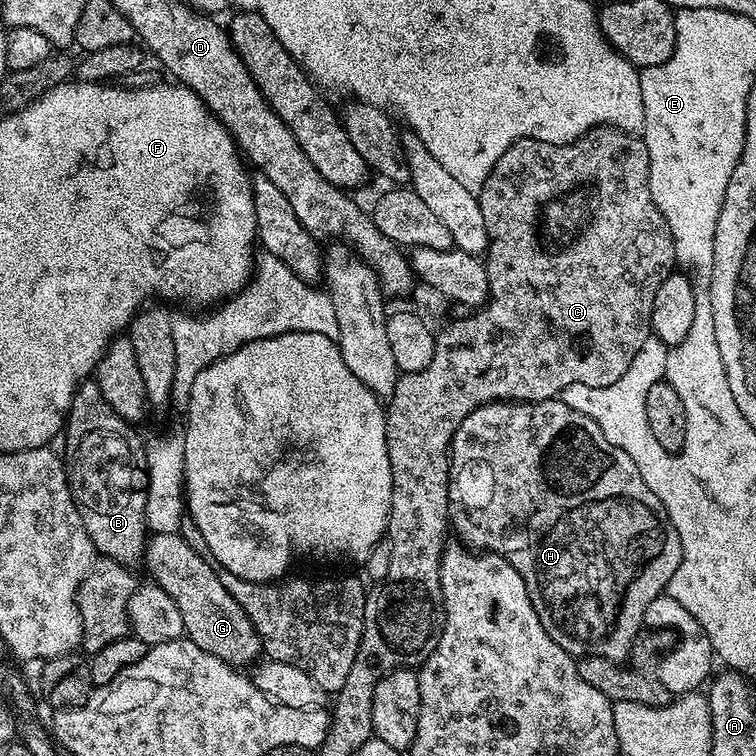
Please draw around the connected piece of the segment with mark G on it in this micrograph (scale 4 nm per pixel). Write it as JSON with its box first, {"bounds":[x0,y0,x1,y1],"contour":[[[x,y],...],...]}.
{"bounds":[142,532,261,666],"contour":[[[152,532],[144,546],[142,564],[148,567],[152,575],[149,576],[151,583],[162,586],[162,590],[174,598],[178,611],[182,613],[184,636],[187,639],[233,666],[252,666],[261,659],[260,635],[256,633],[248,615],[238,606],[238,602],[234,602],[230,590],[222,586],[220,572],[201,553],[194,551],[179,532]]]}

